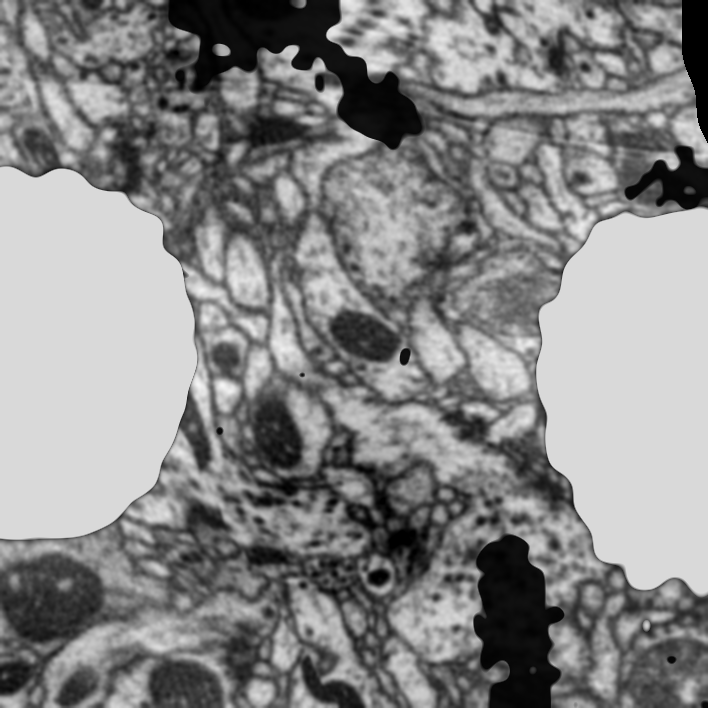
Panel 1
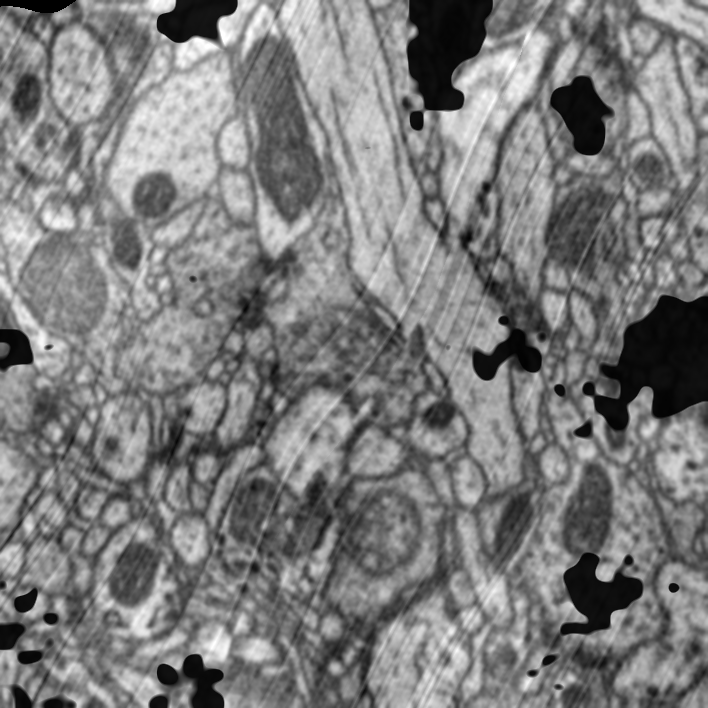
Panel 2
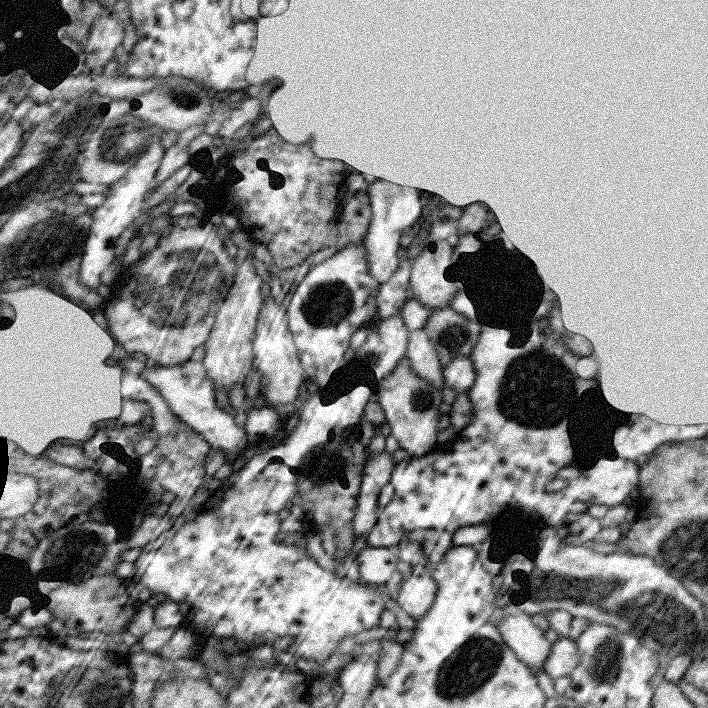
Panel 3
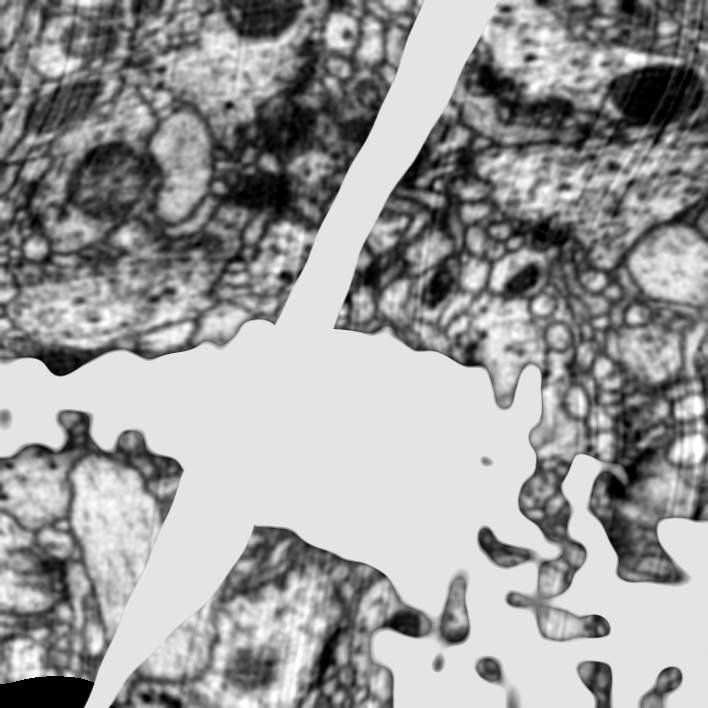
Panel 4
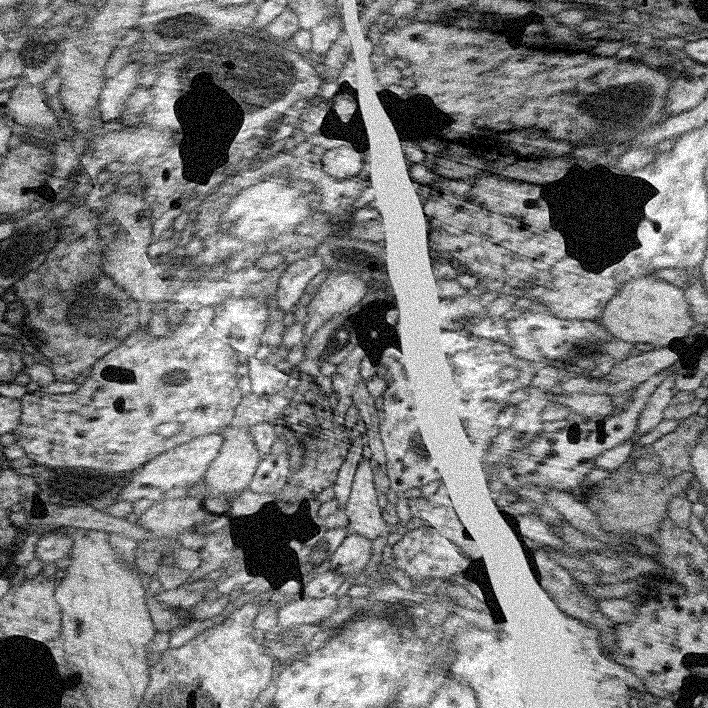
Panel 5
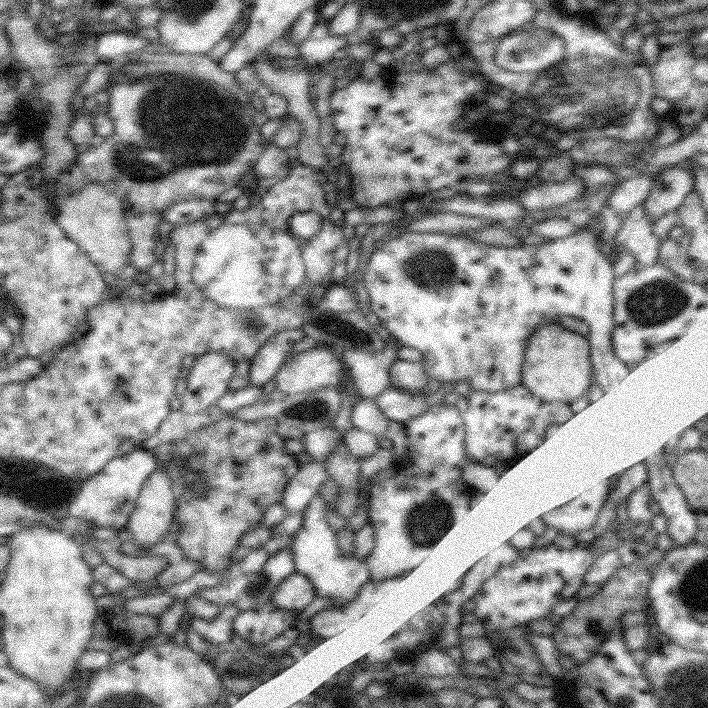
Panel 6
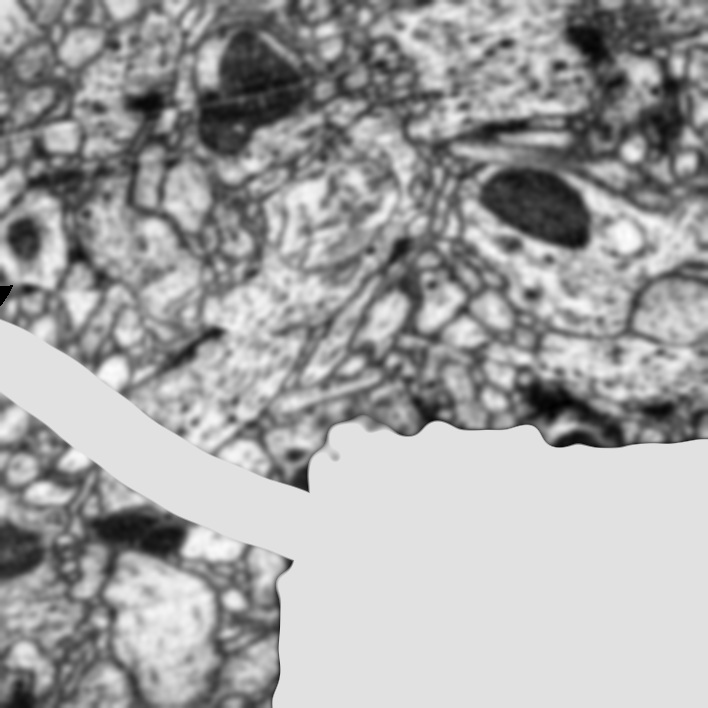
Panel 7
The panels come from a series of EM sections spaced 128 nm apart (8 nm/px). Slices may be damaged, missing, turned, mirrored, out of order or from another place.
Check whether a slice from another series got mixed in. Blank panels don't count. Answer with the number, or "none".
2

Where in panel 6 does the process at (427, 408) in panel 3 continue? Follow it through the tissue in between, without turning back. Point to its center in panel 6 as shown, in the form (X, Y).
(315, 553)

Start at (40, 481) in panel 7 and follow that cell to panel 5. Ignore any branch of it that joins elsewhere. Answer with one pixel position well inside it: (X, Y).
(0, 414)

